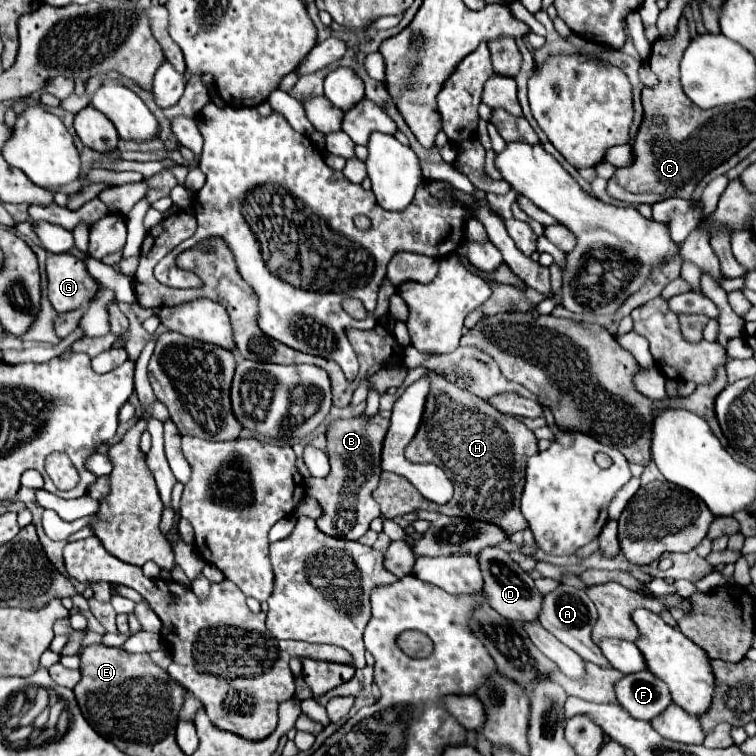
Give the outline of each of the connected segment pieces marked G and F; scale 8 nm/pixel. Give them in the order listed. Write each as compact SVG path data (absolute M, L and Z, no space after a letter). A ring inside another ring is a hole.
M50 254L46 260L46 276L46 294L56 312L86 306L98 290L98 282L86 272L84 260L72 254Z
M648 670L626 674L620 682L616 682L614 692L618 704L640 720L652 720L666 710L666 704L672 702L668 686Z

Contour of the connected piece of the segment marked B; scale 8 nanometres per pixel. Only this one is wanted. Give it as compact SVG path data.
M358 414L344 420L332 420L328 424L326 444L330 458L330 474L326 478L310 478L306 484L308 494L316 500L322 500L324 514L316 520L316 524L324 534L334 538L358 540L368 532L370 522L382 516L380 506L374 502L374 498L370 498L370 494L378 486L378 478L382 474L380 454L388 426L390 422L380 414Z

